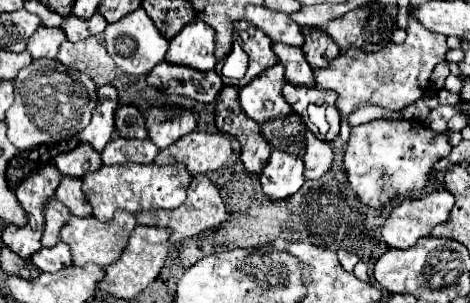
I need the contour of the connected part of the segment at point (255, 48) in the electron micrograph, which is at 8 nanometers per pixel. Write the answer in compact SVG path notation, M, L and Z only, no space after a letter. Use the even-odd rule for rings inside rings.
M238 21L236 23L236 31L234 31L234 39L240 41L240 47L246 51L248 55L248 71L242 79L228 79L222 77L224 85L236 85L236 87L244 87L248 85L256 75L260 75L264 69L272 67L278 59L272 51L272 41L268 39L268 35L264 35L264 31L248 25L246 21Z

